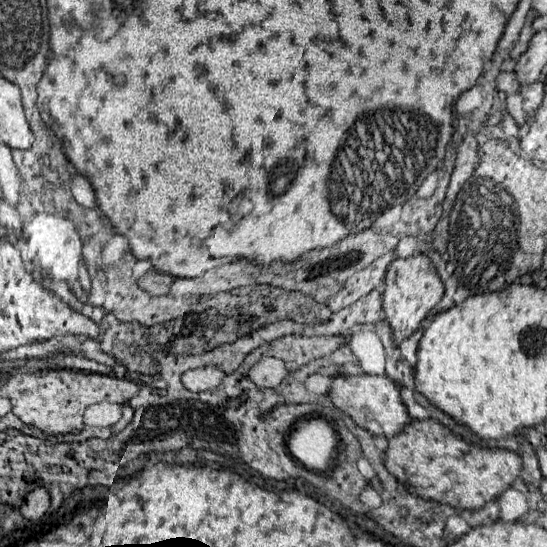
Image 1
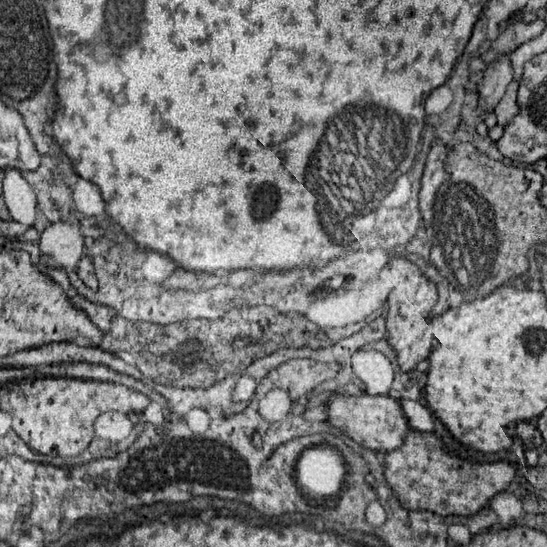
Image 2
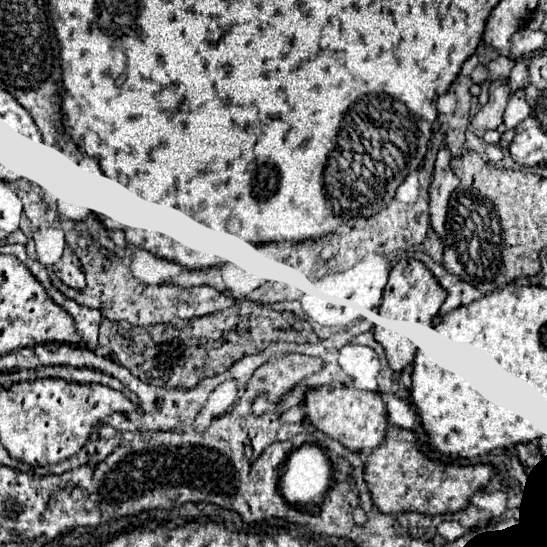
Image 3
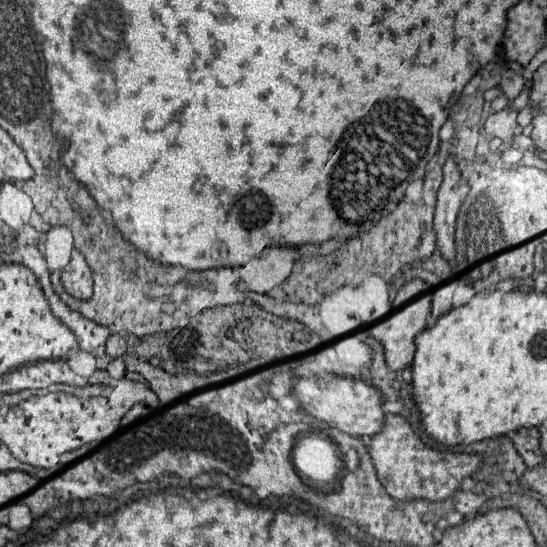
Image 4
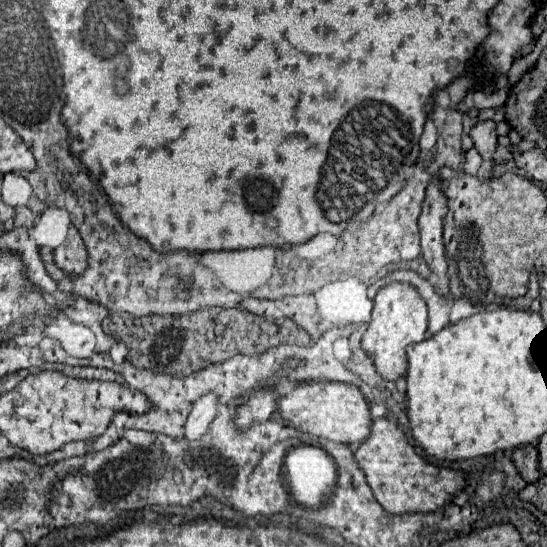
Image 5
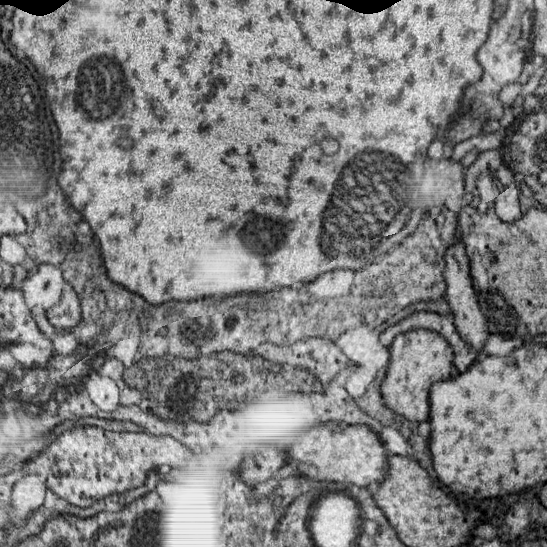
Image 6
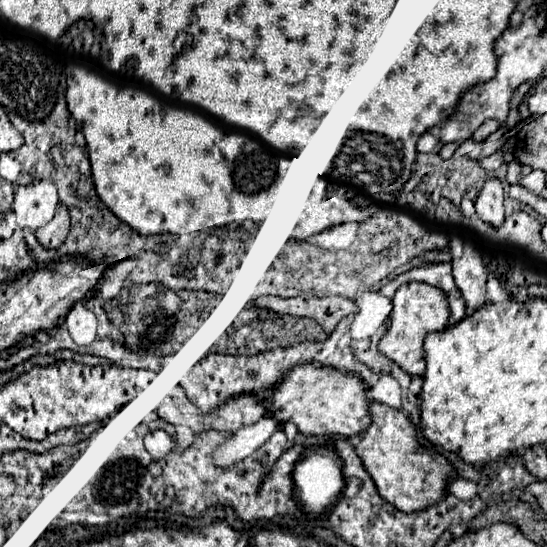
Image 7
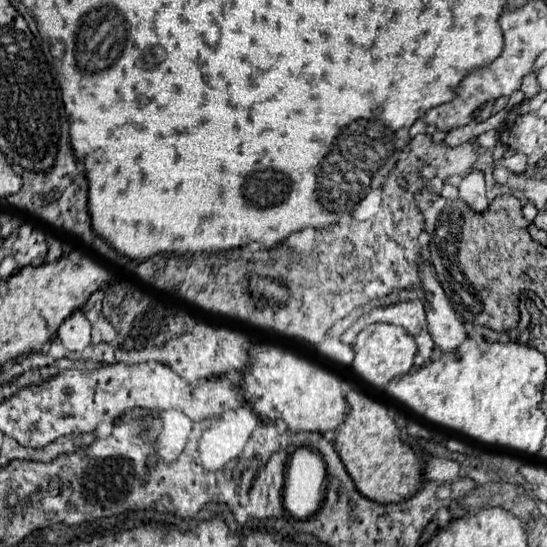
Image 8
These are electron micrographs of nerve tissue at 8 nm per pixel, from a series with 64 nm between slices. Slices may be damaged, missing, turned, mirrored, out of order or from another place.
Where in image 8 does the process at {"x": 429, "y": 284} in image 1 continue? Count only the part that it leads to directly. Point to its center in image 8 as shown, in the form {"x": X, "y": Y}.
{"x": 382, "y": 354}

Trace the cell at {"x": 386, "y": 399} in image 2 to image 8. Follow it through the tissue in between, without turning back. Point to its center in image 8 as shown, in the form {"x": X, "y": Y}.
{"x": 295, "y": 382}

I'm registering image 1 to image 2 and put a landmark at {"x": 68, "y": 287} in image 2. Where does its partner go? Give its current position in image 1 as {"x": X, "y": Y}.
{"x": 61, "y": 289}

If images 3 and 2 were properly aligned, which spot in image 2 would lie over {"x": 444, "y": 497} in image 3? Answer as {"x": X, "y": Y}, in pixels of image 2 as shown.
{"x": 454, "y": 501}

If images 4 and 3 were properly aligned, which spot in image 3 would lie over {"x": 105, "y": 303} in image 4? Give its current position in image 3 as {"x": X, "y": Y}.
{"x": 97, "y": 292}

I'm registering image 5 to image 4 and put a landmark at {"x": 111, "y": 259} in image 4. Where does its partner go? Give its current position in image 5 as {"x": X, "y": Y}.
{"x": 111, "y": 241}

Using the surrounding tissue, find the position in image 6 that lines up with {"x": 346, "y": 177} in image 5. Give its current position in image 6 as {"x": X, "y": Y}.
{"x": 348, "y": 221}

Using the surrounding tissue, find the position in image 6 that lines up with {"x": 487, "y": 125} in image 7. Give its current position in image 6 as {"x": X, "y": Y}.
{"x": 486, "y": 127}

